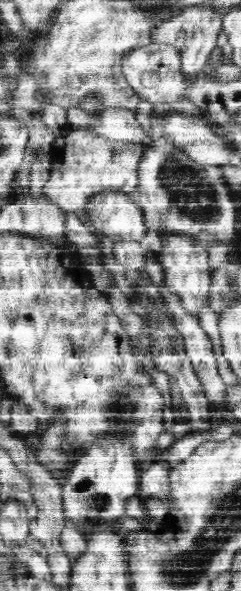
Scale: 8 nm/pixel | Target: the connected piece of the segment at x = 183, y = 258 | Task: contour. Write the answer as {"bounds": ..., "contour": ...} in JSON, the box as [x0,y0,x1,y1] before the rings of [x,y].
{"bounds":[162,238,212,316],"contour":[[[172,238],[170,244],[162,250],[162,264],[166,268],[166,288],[178,298],[180,308],[190,316],[200,316],[200,310],[208,308],[212,284],[212,272],[208,266],[206,250],[194,242]]]}

